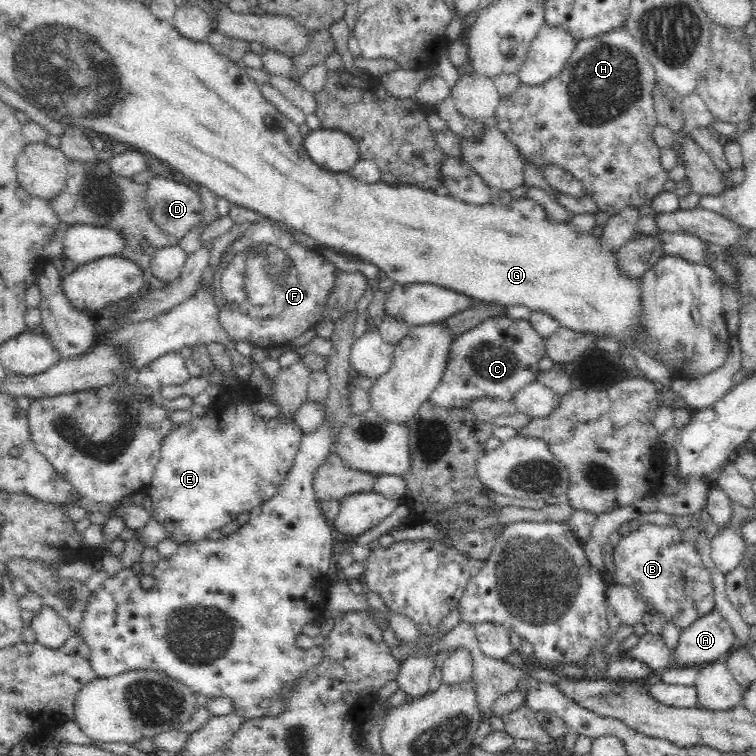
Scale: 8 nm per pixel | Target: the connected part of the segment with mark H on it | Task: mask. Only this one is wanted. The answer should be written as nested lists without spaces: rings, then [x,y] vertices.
[[[622,24],[615,26],[614,29],[608,30],[607,33],[597,34],[592,38],[583,38],[577,41],[575,50],[571,54],[569,62],[564,70],[558,75],[554,75],[546,79],[543,83],[534,85],[521,83],[517,90],[512,92],[510,96],[500,97],[497,104],[493,125],[500,129],[512,144],[516,145],[518,152],[522,158],[528,158],[534,164],[540,165],[558,165],[566,171],[572,173],[574,177],[580,179],[583,184],[585,194],[593,199],[599,210],[606,211],[610,216],[618,212],[622,208],[626,208],[628,204],[632,204],[637,208],[642,205],[651,205],[651,203],[664,191],[664,184],[667,180],[667,171],[661,165],[661,148],[655,145],[653,139],[653,130],[657,125],[657,116],[655,113],[652,89],[658,80],[654,73],[652,64],[648,61],[643,46],[628,32],[628,29]]]

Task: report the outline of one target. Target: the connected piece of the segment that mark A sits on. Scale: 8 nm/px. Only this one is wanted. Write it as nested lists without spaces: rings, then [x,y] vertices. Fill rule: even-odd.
[[[714,608],[680,631],[670,661],[673,666],[701,666],[726,657],[738,643],[724,616]]]

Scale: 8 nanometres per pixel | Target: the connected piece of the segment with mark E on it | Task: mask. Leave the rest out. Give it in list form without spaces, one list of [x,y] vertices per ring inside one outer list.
[[[239,381],[235,386],[221,385],[219,398],[216,403],[204,408],[203,417],[192,416],[192,420],[176,425],[168,436],[164,436],[161,458],[146,492],[152,497],[156,509],[154,519],[162,523],[168,537],[180,545],[202,541],[210,532],[236,521],[238,514],[250,513],[272,500],[294,465],[304,436],[302,431],[290,417],[259,416],[253,407],[261,396],[249,385],[249,381]]]

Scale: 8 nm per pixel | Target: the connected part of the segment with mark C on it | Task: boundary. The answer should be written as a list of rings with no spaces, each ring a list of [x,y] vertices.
[[[504,314],[500,317],[485,318],[474,328],[460,333],[449,346],[444,372],[440,382],[430,396],[429,402],[442,408],[467,408],[474,398],[502,398],[513,400],[523,386],[536,380],[538,361],[545,356],[543,338],[536,334],[529,320],[510,319]]]

